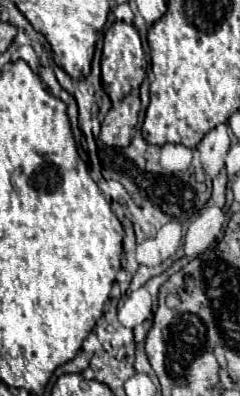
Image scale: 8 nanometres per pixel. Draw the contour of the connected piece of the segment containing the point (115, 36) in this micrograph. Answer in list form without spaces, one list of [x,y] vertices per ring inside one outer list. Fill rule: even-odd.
[[[115,21],[107,31],[103,39],[103,63],[101,63],[101,79],[103,79],[103,89],[111,97],[113,103],[119,103],[127,93],[131,93],[138,85],[138,89],[145,77],[145,51],[143,51],[139,33],[133,25]]]

